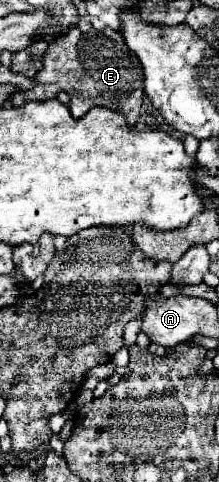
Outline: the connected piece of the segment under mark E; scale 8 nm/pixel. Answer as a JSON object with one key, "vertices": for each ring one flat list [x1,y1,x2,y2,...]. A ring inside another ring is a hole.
{"vertices":[[71,27,67,35,55,37,49,41,49,47,43,57,43,69,35,75,37,83,55,83,61,91,65,91,71,101,69,101,69,111,73,117,83,117,89,109,93,107,107,107,117,113,123,113,127,119,129,127,135,127,139,115,141,115,141,105,143,105,143,69,139,69,139,61,135,53,129,51,125,45,125,39,119,31,113,29,103,29,103,31,81,31,79,27]]}

